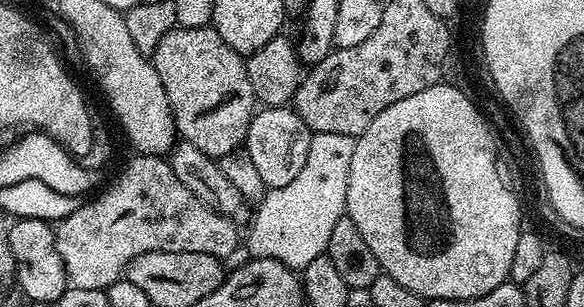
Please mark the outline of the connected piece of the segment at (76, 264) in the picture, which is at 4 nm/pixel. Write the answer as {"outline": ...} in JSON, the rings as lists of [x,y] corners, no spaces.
{"outline":[[[140,154],[139,156],[132,157],[136,158],[129,160],[128,167],[126,167],[104,191],[101,189],[99,193],[92,196],[97,196],[97,198],[89,197],[87,200],[81,201],[77,210],[69,214],[68,218],[63,218],[55,223],[56,247],[58,248],[58,256],[62,256],[62,264],[66,268],[69,286],[107,290],[110,284],[114,284],[119,278],[125,277],[129,264],[131,264],[135,258],[142,256],[146,252],[206,252],[210,256],[224,260],[227,259],[227,254],[235,252],[236,245],[238,245],[239,242],[241,245],[241,227],[237,225],[237,223],[229,220],[226,216],[214,212],[206,204],[202,204],[202,200],[198,200],[198,196],[194,196],[194,192],[190,192],[190,188],[186,188],[186,184],[182,180],[178,180],[178,176],[174,176],[171,161],[165,160],[163,157],[154,154]]]}

